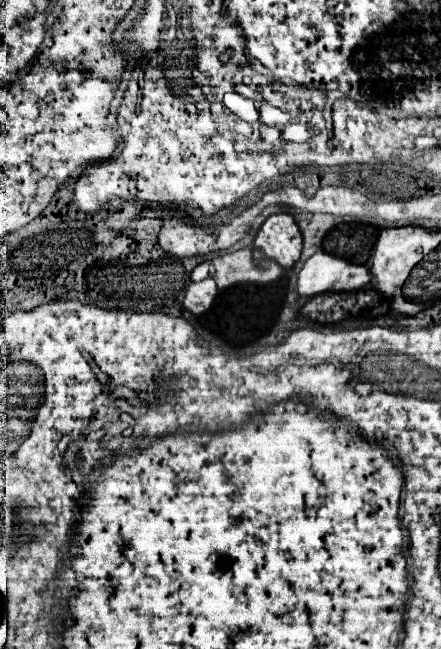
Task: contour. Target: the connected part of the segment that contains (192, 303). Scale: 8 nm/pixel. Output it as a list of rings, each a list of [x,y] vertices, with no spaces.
[[[205,278],[201,282],[191,282],[185,290],[185,298],[183,298],[183,306],[195,314],[195,316],[201,316],[205,314],[213,300],[217,296],[217,284],[213,278]]]

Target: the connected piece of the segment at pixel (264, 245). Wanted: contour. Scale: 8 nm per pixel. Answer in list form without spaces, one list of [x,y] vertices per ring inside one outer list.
[[[287,212],[269,216],[257,232],[253,244],[253,258],[259,262],[271,258],[283,268],[291,268],[301,256],[301,232],[295,218]]]

